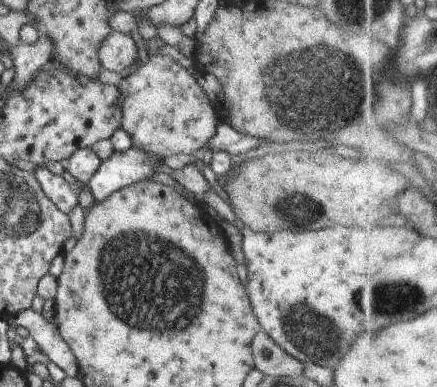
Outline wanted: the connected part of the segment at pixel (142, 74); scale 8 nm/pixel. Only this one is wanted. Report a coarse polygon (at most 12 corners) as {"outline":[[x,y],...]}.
{"outline":[[150,55],[118,86],[131,145],[195,154],[217,126],[194,77]]}

